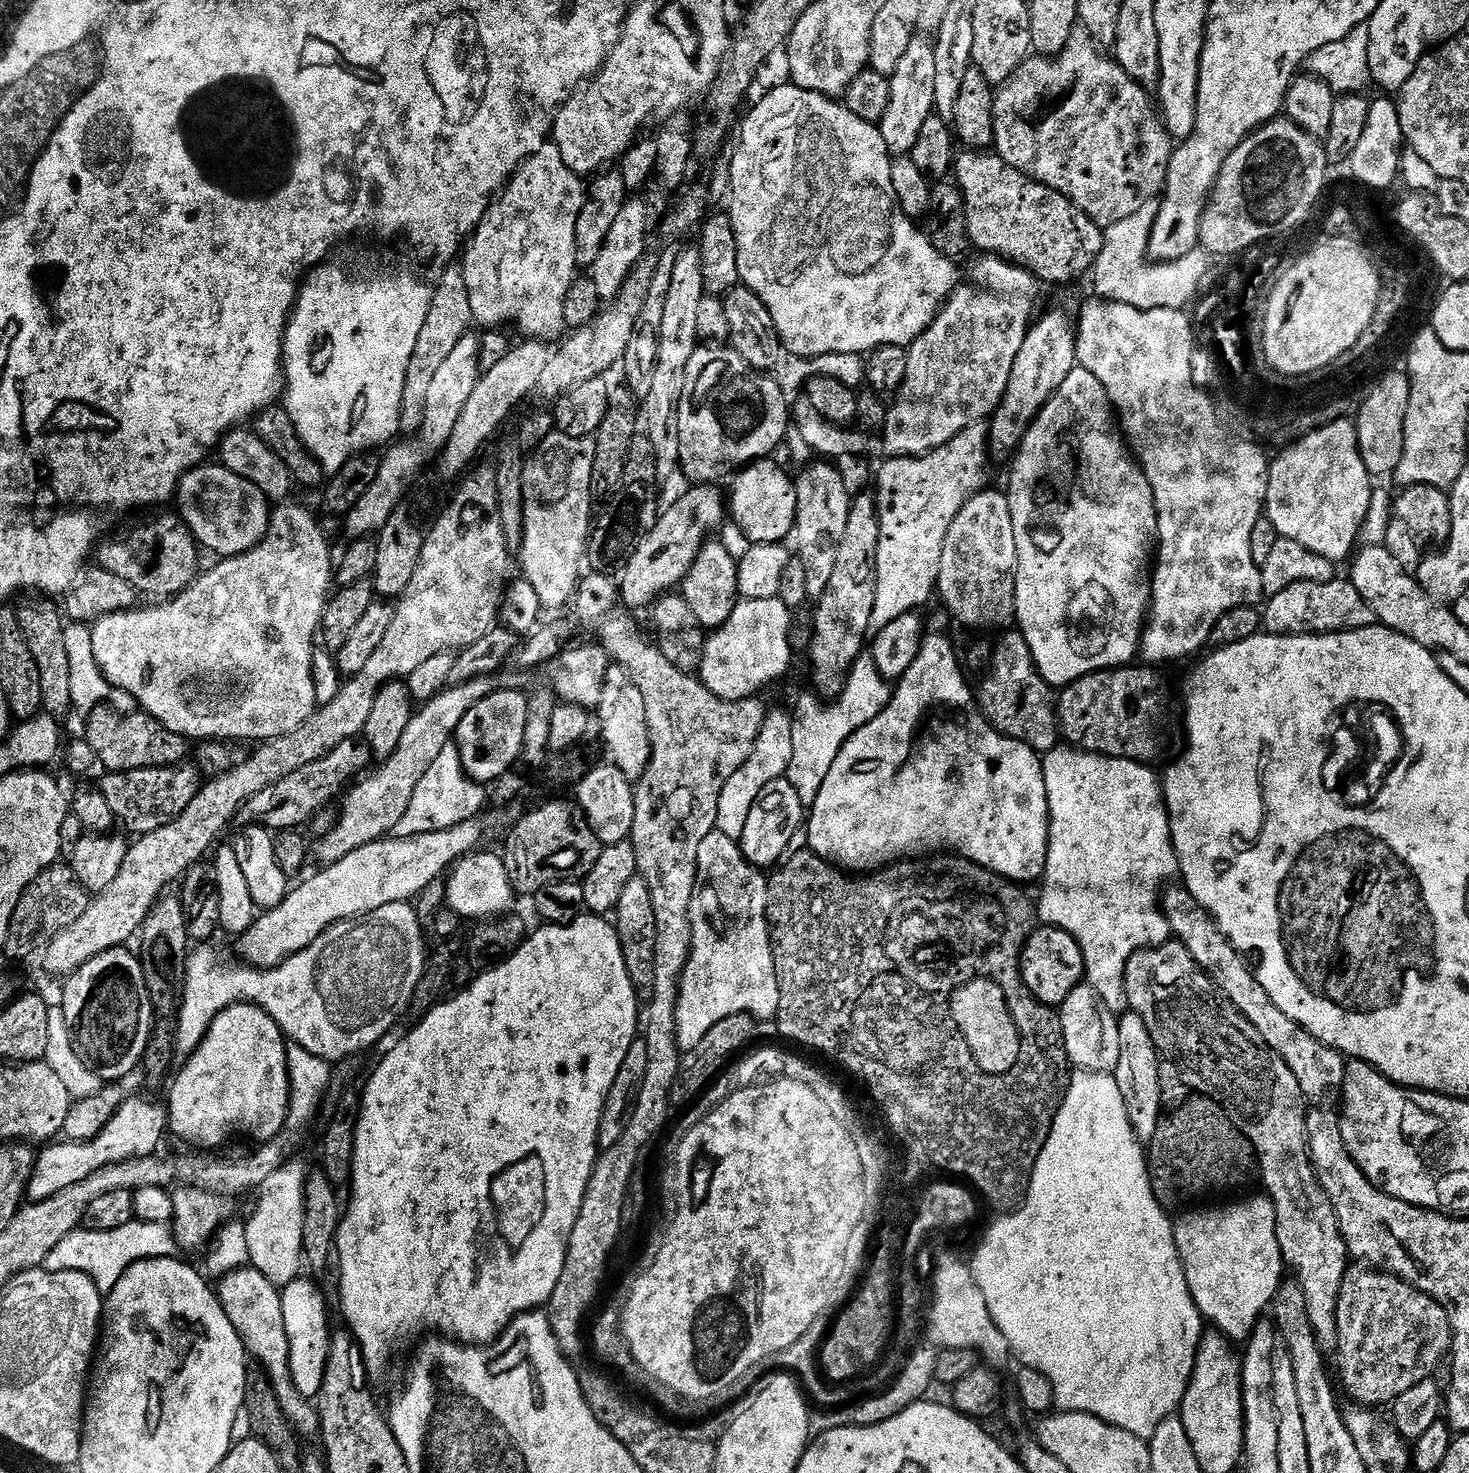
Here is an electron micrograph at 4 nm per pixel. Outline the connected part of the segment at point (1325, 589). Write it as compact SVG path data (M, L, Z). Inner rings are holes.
M1337 578L1321 584L1306 582L1286 586L1286 590L1267 597L1263 608L1263 631L1273 636L1321 636L1327 632L1371 628L1377 623L1376 615L1348 578Z

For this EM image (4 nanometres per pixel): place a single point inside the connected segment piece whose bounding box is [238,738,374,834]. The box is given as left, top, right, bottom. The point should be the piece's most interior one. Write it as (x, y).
(288, 804)

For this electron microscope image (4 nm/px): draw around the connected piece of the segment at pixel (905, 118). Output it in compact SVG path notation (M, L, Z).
M916 35L912 38L910 46L906 48L906 53L902 56L900 62L898 62L898 68L895 70L895 74L889 79L891 86L891 100L890 106L887 107L886 114L880 120L878 125L880 133L883 136L883 141L886 142L889 155L896 158L902 158L909 155L916 142L918 142L919 131L922 130L923 123L926 119L933 115L935 104L934 89L935 89L935 57L936 53L935 45L928 39L928 41L922 38L923 35Z

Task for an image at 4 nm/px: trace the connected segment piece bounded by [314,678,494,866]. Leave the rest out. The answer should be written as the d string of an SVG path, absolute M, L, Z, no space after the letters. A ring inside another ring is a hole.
M481 678L449 686L413 715L410 726L406 726L406 734L402 734L402 742L396 753L389 760L383 761L381 769L374 776L364 778L369 780L361 779L343 797L344 809L336 825L321 838L320 845L314 848L315 859L317 856L321 865L338 862L346 858L346 854L354 854L354 850L362 846L385 839L395 830L398 822L402 822L402 814L406 814L406 806L410 806L410 798L414 798L414 790L418 790L418 782L422 782L422 774L426 774L434 758L438 758L438 754L442 754L442 750L453 743L458 726L468 711L491 695L494 691L492 682L491 679Z

